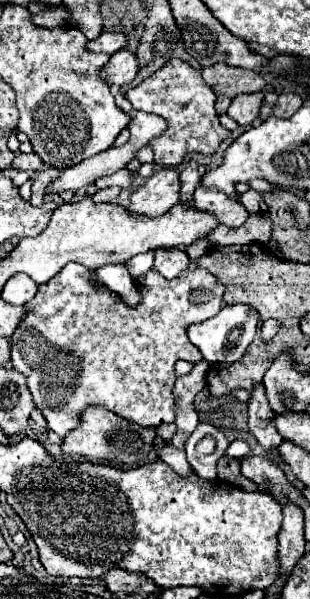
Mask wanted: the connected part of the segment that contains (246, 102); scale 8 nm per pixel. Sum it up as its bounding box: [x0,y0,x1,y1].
[228,92,264,124]

